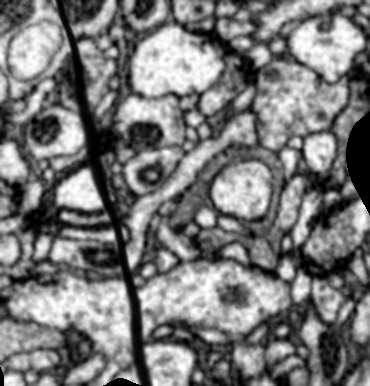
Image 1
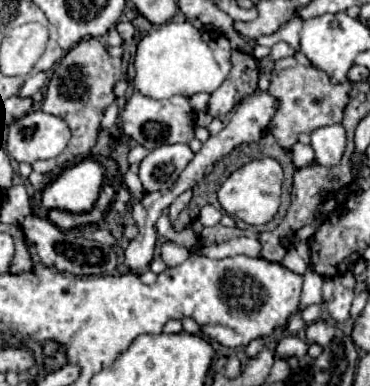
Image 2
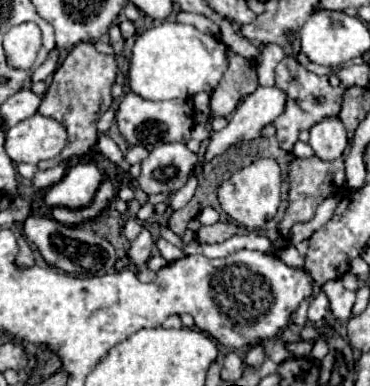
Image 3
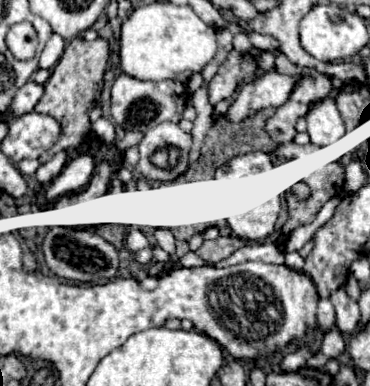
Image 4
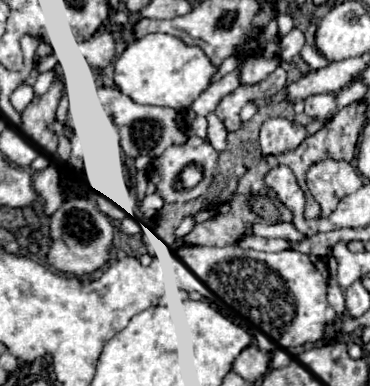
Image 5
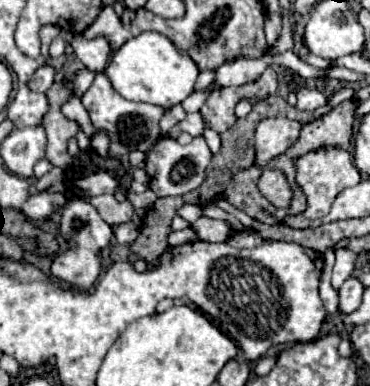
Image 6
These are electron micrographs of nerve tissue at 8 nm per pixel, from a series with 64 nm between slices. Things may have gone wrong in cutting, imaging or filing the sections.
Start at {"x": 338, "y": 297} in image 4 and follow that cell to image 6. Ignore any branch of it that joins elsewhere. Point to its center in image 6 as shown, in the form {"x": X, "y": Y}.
{"x": 350, "y": 296}

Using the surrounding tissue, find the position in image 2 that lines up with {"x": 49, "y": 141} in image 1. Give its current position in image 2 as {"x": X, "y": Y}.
{"x": 31, "y": 144}

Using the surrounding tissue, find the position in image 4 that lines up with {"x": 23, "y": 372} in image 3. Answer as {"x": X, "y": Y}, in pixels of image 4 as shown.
{"x": 26, "y": 384}

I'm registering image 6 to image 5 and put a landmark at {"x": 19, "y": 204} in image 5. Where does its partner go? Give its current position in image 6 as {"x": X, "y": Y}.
{"x": 23, "y": 210}

